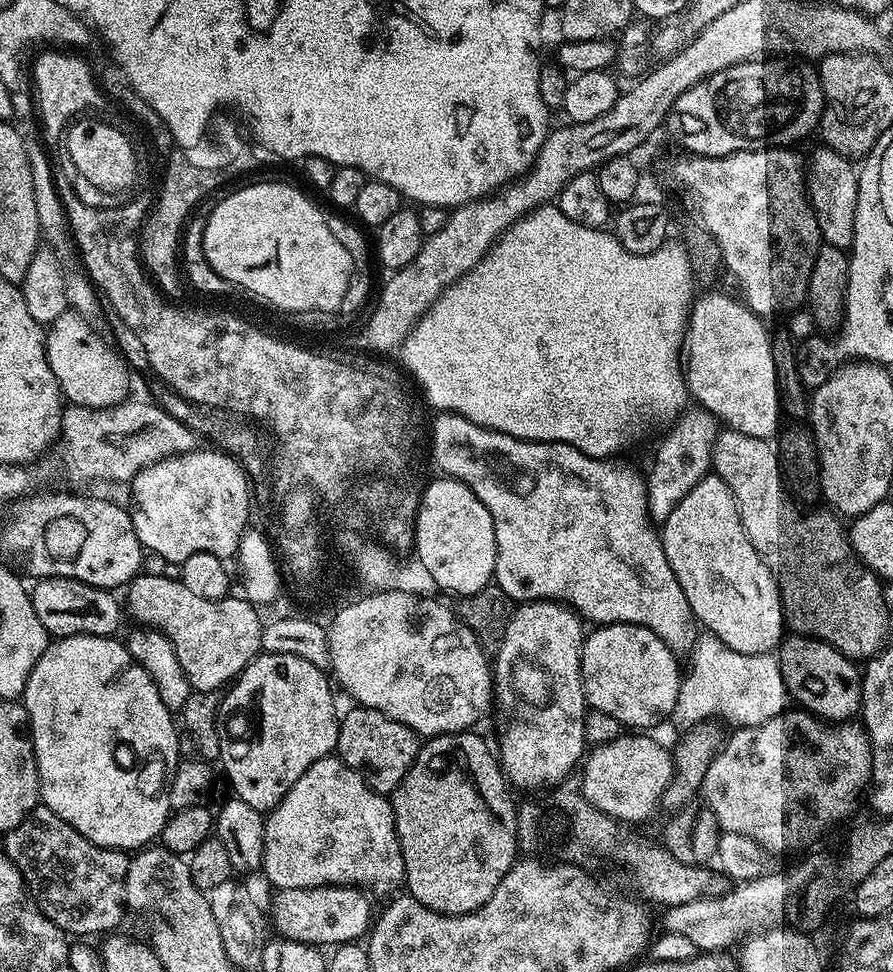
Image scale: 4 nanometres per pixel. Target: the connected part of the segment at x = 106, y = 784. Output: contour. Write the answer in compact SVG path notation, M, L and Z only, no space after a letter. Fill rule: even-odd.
M62 636L53 639L42 654L42 658L38 658L34 670L28 675L22 703L25 710L28 711L28 726L32 738L32 749L36 755L36 769L40 775L40 798L43 807L54 810L54 814L58 814L58 818L62 818L70 826L74 826L74 830L78 830L78 834L82 834L98 846L121 850L140 850L151 845L159 837L170 817L170 809L168 810L170 785L172 776L176 772L176 765L182 759L181 733L178 731L174 713L166 706L166 702L162 702L162 698L158 694L158 686L154 686L150 674L146 674L146 670L142 670L139 662L128 653L127 647L121 641L119 644L118 641L119 639L111 636Z

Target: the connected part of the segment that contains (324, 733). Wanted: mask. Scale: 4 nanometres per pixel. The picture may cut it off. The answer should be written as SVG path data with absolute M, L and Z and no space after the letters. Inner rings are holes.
M261 651L223 693L219 719L219 763L224 764L224 772L236 791L233 792L235 799L246 802L246 806L254 806L254 810L261 814L267 814L280 805L290 786L294 786L294 782L298 782L298 778L302 778L302 774L306 774L314 762L336 752L340 716L332 701L328 678L330 682L329 673L325 669L314 666L314 662L306 662L306 658Z

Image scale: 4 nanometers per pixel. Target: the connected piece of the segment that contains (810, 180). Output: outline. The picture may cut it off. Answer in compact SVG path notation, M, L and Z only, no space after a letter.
M820 146L820 149L812 156L812 161L806 164L806 195L809 204L812 205L812 212L818 222L820 239L823 243L842 248L851 249L854 242L854 216L858 206L858 168L849 157L838 154L834 149L827 146Z

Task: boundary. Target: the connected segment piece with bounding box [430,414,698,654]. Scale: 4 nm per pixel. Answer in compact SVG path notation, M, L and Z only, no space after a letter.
M455 414L437 415L436 425L432 428L432 442L430 438L430 460L441 468L445 477L465 484L490 510L494 518L494 538L496 539L496 574L495 583L512 602L527 602L530 600L555 600L563 602L585 621L596 626L606 624L637 624L662 638L671 652L677 654L691 653L696 645L698 625L696 616L690 610L690 602L686 602L686 594L682 594L682 586L678 586L678 578L674 578L674 570L670 570L670 562L666 562L664 542L659 531L656 532L654 521L648 514L648 485L642 472L623 464L620 458L601 458L587 456L569 444L544 444L540 440L515 440L510 434L499 432L493 428L483 428L470 422L464 416Z

